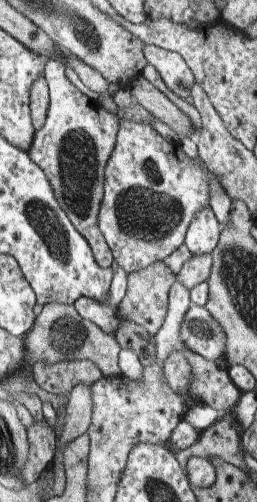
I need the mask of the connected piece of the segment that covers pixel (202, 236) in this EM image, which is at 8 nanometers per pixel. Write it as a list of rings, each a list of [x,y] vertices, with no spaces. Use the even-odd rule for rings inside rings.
[[[210,206],[203,207],[193,219],[186,235],[185,245],[196,255],[210,254],[218,243],[222,224]]]

